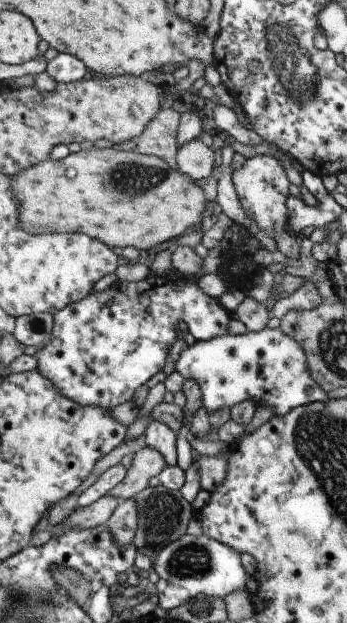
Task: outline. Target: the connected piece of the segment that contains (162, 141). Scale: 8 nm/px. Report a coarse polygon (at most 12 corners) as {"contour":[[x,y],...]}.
{"contour":[[158,110],[136,139],[135,151],[178,171],[179,113]]}

